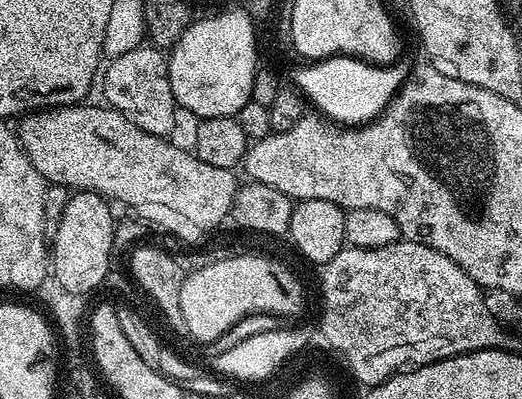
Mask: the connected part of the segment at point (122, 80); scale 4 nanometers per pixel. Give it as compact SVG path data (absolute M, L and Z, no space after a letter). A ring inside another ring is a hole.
M144 44L130 53L112 57L108 64L101 78L106 98L104 101L145 133L168 137L175 126L177 103L170 86L166 53L162 49Z

